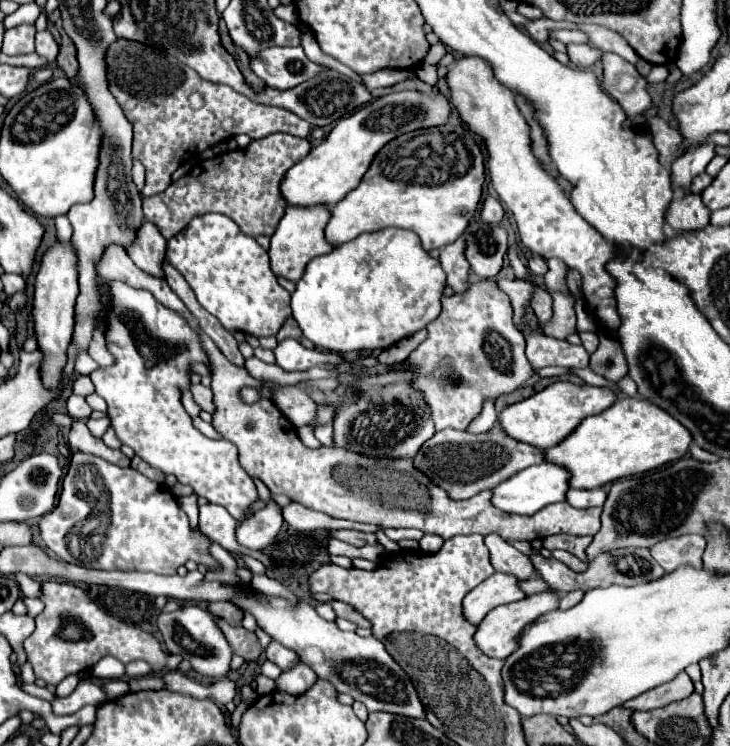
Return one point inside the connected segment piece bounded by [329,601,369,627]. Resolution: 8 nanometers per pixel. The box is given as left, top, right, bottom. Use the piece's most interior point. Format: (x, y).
(343, 610)

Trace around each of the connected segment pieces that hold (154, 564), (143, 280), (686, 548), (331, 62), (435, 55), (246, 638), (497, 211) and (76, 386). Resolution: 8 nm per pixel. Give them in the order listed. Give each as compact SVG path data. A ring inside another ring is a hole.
M81 451L73 453L73 461L69 463L67 475L61 485L59 503L53 511L41 517L39 531L47 549L51 549L61 561L73 565L85 565L91 569L151 571L159 575L175 575L177 567L181 567L187 559L203 563L207 569L215 567L215 561L207 551L211 543L209 537L189 527L189 519L185 511L179 507L175 495L171 495L163 485L151 481L133 467L117 467L97 455L89 455ZM95 509L97 509L97 523L81 523L87 517L91 517Z
M109 245L101 259L97 261L97 273L105 279L117 279L117 281L123 281L127 285L133 285L137 289L147 289L151 291L157 301L161 301L163 305L169 305L169 309L175 309L177 313L189 317L189 323L201 333L197 321L193 321L191 313L185 309L185 305L181 303L181 299L169 289L167 281L163 277L155 277L155 275L149 275L145 271L141 271L133 261L131 257L125 253L125 249L121 245Z
M681 535L673 539L665 539L651 547L653 559L667 571L675 571L681 565L691 565L693 569L701 569L701 555L705 551L703 535Z
M305 33L305 35L303 35L303 41L301 41L301 47L303 47L305 55L307 55L313 63L317 63L317 65L321 65L321 67L327 67L327 69L335 69L335 71L339 71L339 73L347 75L347 77L349 77L349 79L353 79L353 81L355 81L355 79L357 79L357 81L361 81L361 79L359 79L359 75L357 75L355 71L351 71L347 65L339 63L337 59L329 57L327 53L323 53L323 51L321 51L321 47L319 47L319 43L315 41L315 37L313 37L313 35Z
M437 43L437 45L433 45L433 47L429 49L429 53L427 53L427 57L423 59L423 63L425 63L425 65L435 65L443 55L445 55L445 47L443 47L441 43Z
M215 617L215 623L217 627L223 631L223 635L227 637L231 649L235 655L241 655L245 657L247 661L255 661L259 659L259 655L263 653L261 645L259 645L259 639L255 633L243 629L243 627L233 627L233 625L227 625L225 619L219 619Z
M485 197L481 205L481 219L489 223L499 223L503 219L503 207L495 197Z
M79 375L79 377L75 377L75 381L73 381L73 385L71 385L71 387L73 387L73 393L75 393L75 395L83 395L83 397L95 391L95 389L93 389L91 379L89 379L89 377L81 377L81 375Z

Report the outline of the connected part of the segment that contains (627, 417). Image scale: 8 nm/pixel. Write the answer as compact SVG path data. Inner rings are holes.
M625 397L625 399L615 401L603 413L587 417L585 421L581 421L581 425L569 437L565 437L561 443L545 449L543 453L545 453L545 461L559 465L571 473L569 475L569 487L573 487L573 489L597 489L597 487L603 487L603 485L613 483L617 479L631 477L637 473L645 473L645 471L657 469L665 463L677 461L687 453L689 443L691 443L691 433L677 419L673 419L669 413L657 409L657 405L653 405L649 401Z

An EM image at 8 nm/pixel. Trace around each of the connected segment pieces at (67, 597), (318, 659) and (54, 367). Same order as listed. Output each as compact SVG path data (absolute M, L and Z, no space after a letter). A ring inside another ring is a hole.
M45 581L41 601L45 603L45 609L35 619L37 627L23 641L27 661L31 663L37 679L59 685L67 675L89 671L97 663L97 659L105 655L119 659L123 665L143 659L153 667L155 673L163 671L167 653L161 649L159 641L151 633L145 633L139 627L101 611L81 587L75 587L71 583Z
M241 597L241 601L235 603L249 611L265 633L269 633L281 645L293 649L299 659L317 673L317 677L331 681L339 693L347 693L355 701L361 701L367 711L387 711L425 719L425 707L411 679L373 635L359 637L357 633L343 633L335 623L321 619L309 603L297 603L293 607L281 597L269 597L267 605L257 603L251 597Z
M55 243L41 261L41 269L35 279L35 295L33 295L33 321L35 321L33 329L35 329L39 351L43 353L39 375L47 389L59 389L61 385L61 375L67 365L67 349L73 337L77 295L79 295L79 285L77 285L73 247L71 243Z

